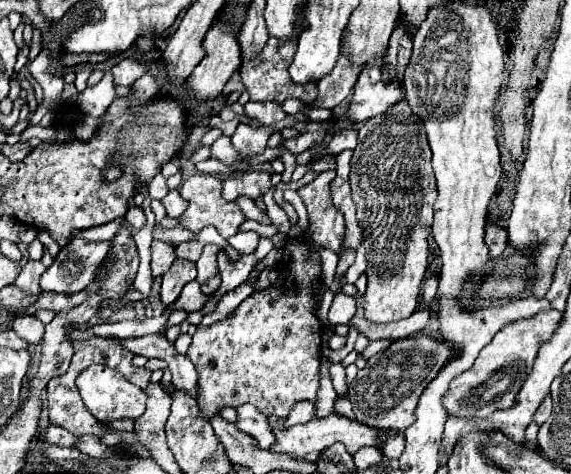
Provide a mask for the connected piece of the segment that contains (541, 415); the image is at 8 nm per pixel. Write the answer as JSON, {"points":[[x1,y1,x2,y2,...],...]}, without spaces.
{"points":[[548,395,548,399,544,399,544,403,540,403,540,407,538,407,538,411,534,415,534,423,542,425,550,417,550,411,552,411,552,399]]}

